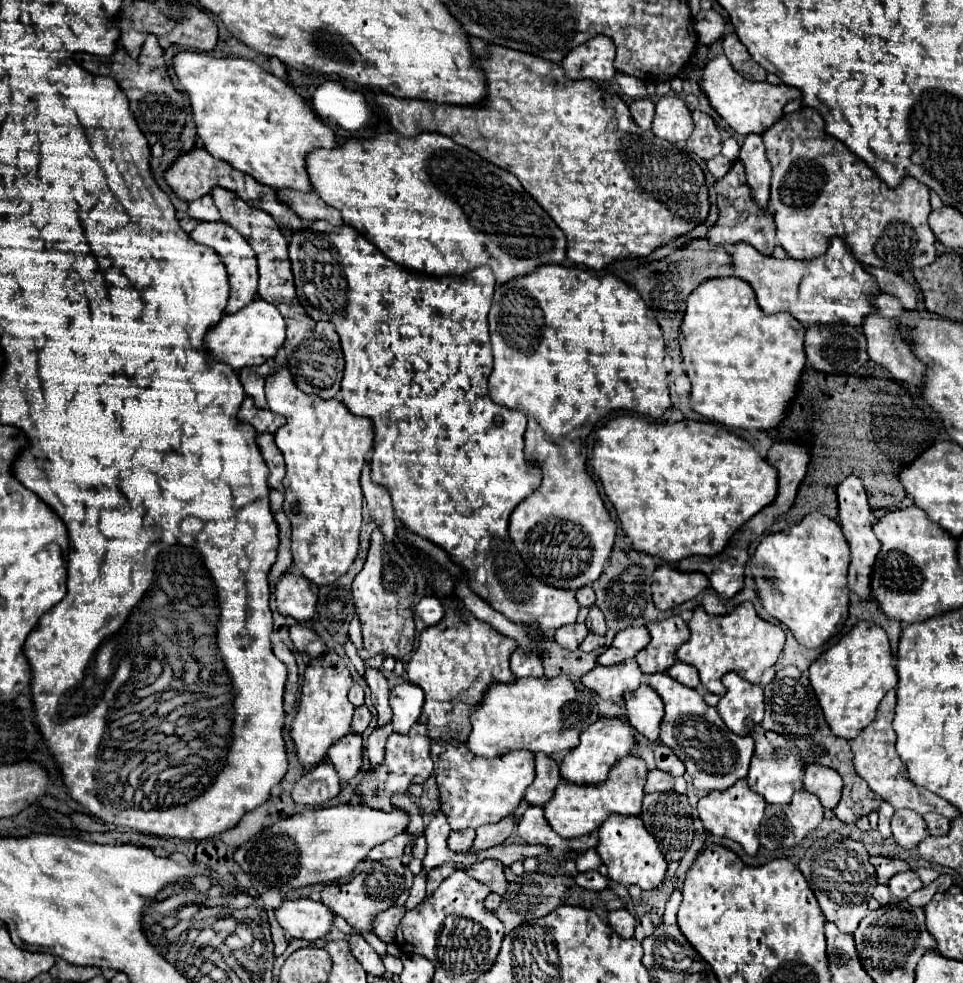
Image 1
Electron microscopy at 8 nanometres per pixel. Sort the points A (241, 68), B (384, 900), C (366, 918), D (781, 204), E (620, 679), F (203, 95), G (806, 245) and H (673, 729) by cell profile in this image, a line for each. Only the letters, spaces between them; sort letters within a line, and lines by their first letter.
A F
B C
D G
E
H

